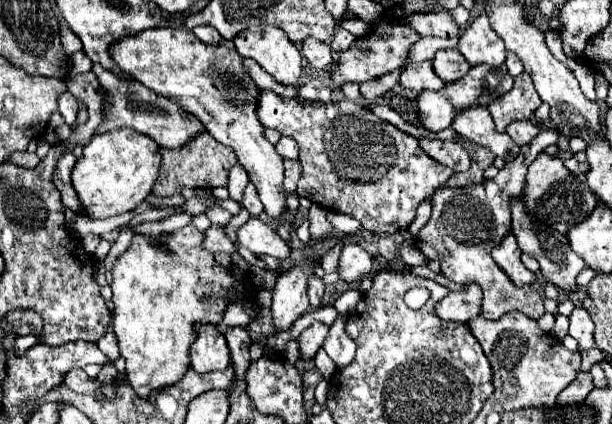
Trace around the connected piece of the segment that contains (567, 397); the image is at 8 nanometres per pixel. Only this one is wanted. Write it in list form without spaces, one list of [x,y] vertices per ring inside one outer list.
[[[579,371],[577,379],[565,387],[563,393],[559,393],[559,399],[557,399],[557,405],[565,407],[565,405],[575,405],[575,403],[583,403],[585,397],[591,393],[593,389],[593,381],[591,381],[591,375],[589,373],[583,373]]]

